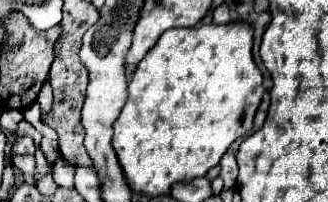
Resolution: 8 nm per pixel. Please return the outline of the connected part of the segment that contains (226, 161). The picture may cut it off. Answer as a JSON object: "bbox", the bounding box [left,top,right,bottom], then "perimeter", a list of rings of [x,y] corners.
{"bbox":[220,140,242,186],"perimeter":[[[236,140],[228,150],[226,154],[222,156],[220,160],[220,178],[224,180],[224,186],[236,186],[236,176],[238,176],[238,164],[236,164],[236,152],[238,152],[238,146],[240,146],[242,140]]]}

